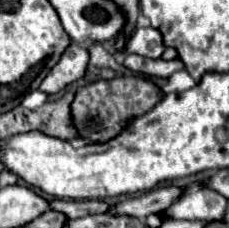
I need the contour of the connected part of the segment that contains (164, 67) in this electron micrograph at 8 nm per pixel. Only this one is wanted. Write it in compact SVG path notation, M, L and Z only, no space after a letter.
M127 55L123 65L133 73L147 75L147 77L161 77L161 79L169 79L173 73L185 69L185 65L179 59L163 61L163 59L149 59L141 55Z

